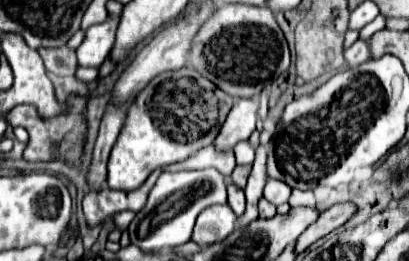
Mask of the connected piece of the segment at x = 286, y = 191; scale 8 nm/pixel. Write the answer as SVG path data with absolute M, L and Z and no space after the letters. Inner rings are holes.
M268 179L266 187L264 187L264 197L274 203L274 205L280 205L280 203L286 203L288 197L290 197L290 187L282 181L276 181L276 179Z

